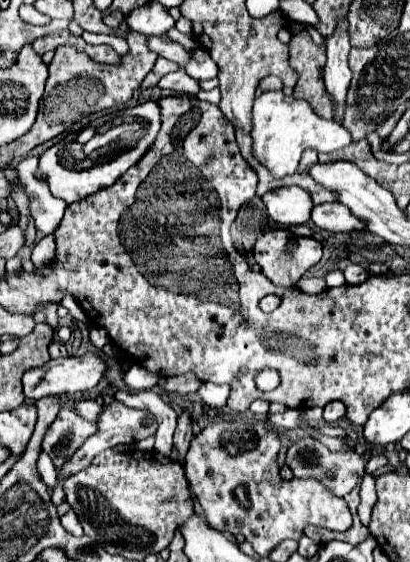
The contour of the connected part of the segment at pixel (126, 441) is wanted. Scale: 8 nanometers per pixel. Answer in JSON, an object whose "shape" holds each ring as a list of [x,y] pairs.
{"shape":[[[114,399],[112,403],[104,405],[104,409],[98,413],[96,427],[98,427],[96,433],[92,437],[88,437],[84,441],[84,445],[80,445],[80,449],[76,449],[76,453],[72,457],[68,457],[68,461],[64,463],[64,469],[56,469],[58,471],[58,481],[64,481],[70,475],[86,469],[100,451],[106,451],[106,449],[112,449],[112,447],[118,447],[118,445],[132,445],[132,443],[138,443],[140,439],[146,439],[146,437],[154,435],[158,423],[156,423],[156,419],[148,411],[126,407],[124,403]]]}

